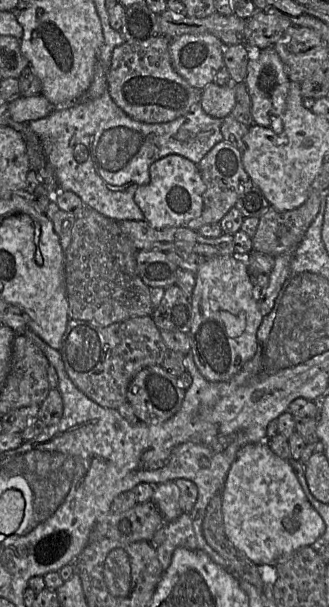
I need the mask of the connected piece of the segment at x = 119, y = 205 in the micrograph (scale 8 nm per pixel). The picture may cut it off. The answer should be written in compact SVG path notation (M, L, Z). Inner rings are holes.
M107 77L105 83L106 91L99 97L68 105L67 108L56 108L49 115L32 120L27 125L39 137L47 162L54 168L62 190L75 193L86 207L116 221L141 221L144 220L144 215L134 201L134 194L139 186L149 182L151 164L170 154L183 156L198 164L217 143L223 141L221 134L223 119L209 116L200 103L196 103L188 113L171 122L140 122L128 116L116 105L107 89Z

